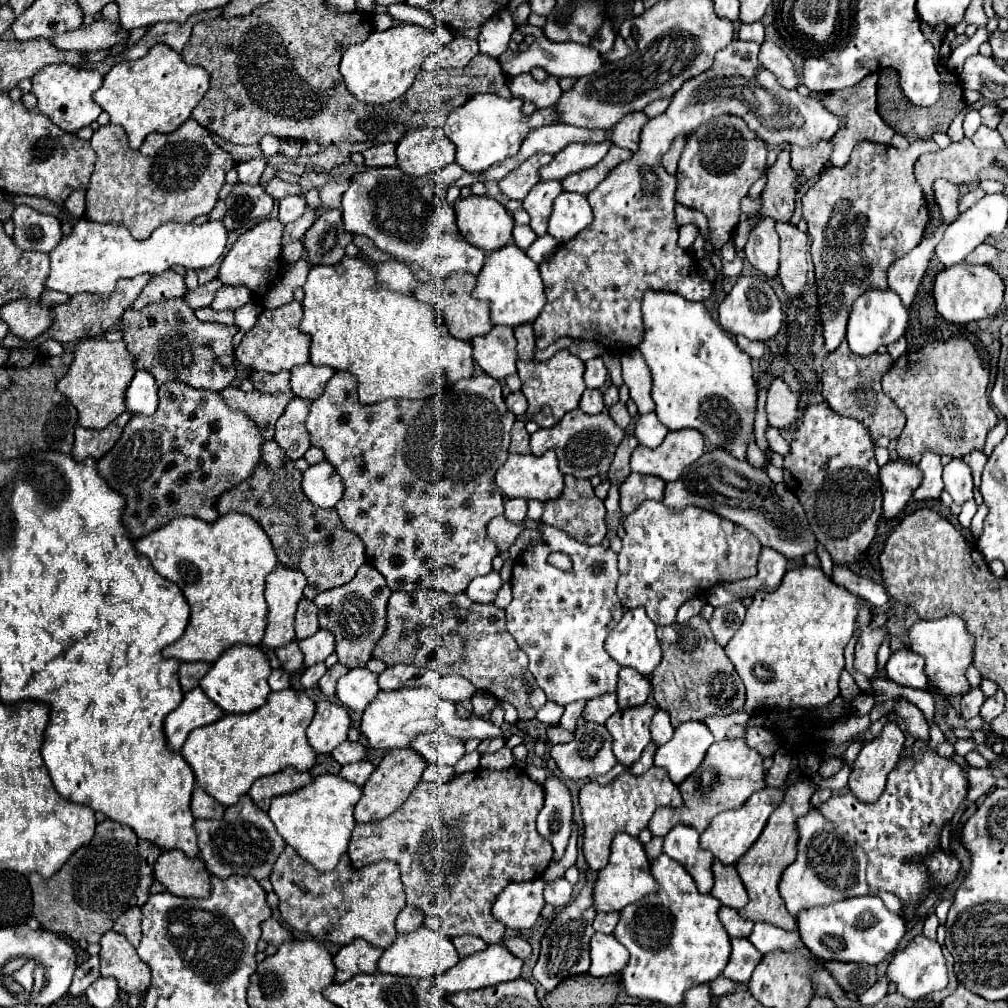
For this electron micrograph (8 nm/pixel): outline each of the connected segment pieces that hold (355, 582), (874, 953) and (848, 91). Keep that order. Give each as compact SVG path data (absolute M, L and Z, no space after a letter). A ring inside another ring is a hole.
M367 562L359 568L351 582L315 596L313 602L319 608L319 626L335 634L335 652L343 666L359 668L371 658L377 640L385 632L389 596L391 590L387 588L383 576L379 576L379 572L375 572L375 568Z
M857 896L855 900L841 900L823 908L807 908L807 912L797 916L797 930L803 944L821 960L879 964L897 950L905 936L905 922L889 912L879 896Z
M871 74L871 76L867 76L865 80L861 80L859 84L851 86L851 88L845 88L845 90L839 90L839 92L829 92L829 94L825 94L821 98L821 104L833 116L843 116L843 130L833 140L835 142L835 148L833 148L833 154L831 154L831 164L833 166L839 166L839 168L845 166L847 160L849 160L851 150L859 142L863 142L863 140L877 142L877 144L889 144L889 140L893 138L895 132L877 114L877 98L875 98L875 92L877 92L877 74Z

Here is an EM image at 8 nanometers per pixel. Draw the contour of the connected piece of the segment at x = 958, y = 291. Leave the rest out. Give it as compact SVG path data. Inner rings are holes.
M967 262L945 268L937 274L933 296L937 312L951 324L967 324L993 316L1003 304L1003 280L991 266L971 266Z

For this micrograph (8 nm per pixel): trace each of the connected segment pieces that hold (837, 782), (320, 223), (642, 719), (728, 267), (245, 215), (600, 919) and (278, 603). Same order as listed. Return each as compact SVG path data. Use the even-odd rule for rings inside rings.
M843 760L843 768L839 771L839 774L835 774L833 778L829 778L827 780L827 784L829 784L829 788L833 788L833 790L839 790L839 788L843 788L843 786L847 786L849 774L851 773L851 766Z
M321 210L315 224L303 236L311 264L337 264L345 256L351 234L343 228L341 210Z
M641 704L635 708L619 710L605 722L609 734L613 736L613 754L625 768L639 760L643 748L651 742L649 724L653 714L655 708L651 704Z
M715 251L717 255L719 255L721 262L723 264L723 274L725 276L739 276L741 274L741 268L743 268L743 260L737 256L733 262L726 262L722 259L720 251Z
M235 184L231 190L231 196L225 200L227 214L223 218L223 224L227 230L237 230L249 220L261 220L267 218L273 210L273 198L257 184Z
M611 912L611 914L597 914L595 920L593 920L593 928L595 932L603 932L603 934L611 934L615 930L619 922L619 914L617 912Z
M285 564L275 566L275 570L265 580L265 600L269 606L269 624L263 638L263 646L279 648L295 640L295 610L303 598L303 588L307 578L303 572L287 568Z

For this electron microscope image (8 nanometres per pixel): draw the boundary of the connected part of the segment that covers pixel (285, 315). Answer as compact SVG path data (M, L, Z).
M297 300L275 310L263 310L253 330L249 330L243 336L241 344L235 348L235 358L247 368L271 374L291 370L293 366L309 362L309 336L299 330L299 322L301 322L301 304Z

